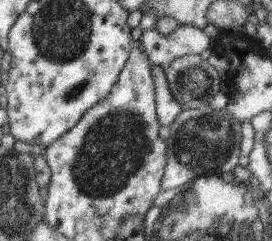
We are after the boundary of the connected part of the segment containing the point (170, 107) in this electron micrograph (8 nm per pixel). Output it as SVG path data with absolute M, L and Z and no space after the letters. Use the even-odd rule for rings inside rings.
M151 66L151 76L156 90L156 113L160 126L171 126L182 111L180 104L169 90L166 77L161 66Z

